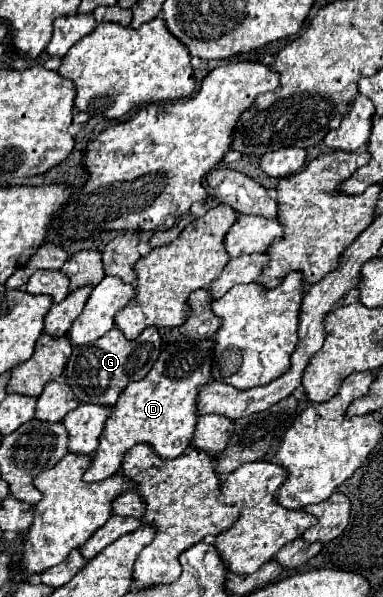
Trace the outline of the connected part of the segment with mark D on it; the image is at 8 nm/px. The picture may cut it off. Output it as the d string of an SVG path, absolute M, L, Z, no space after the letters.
M195 340L195 344L165 348L143 380L127 384L105 422L99 446L83 474L85 482L101 482L117 474L123 454L141 442L153 446L153 452L163 460L173 460L189 448L191 432L195 432L197 424L197 388L211 382L211 348L213 340Z

